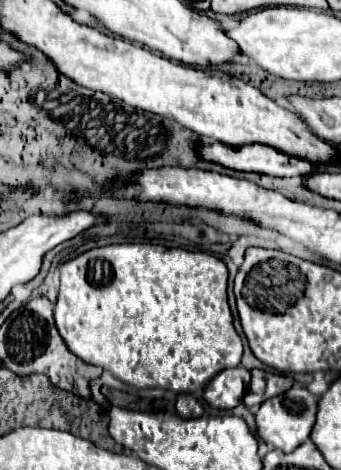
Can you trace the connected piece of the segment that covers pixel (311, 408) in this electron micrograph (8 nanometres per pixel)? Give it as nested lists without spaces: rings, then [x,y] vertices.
[[[292,386],[288,392],[274,396],[270,400],[266,400],[258,412],[256,412],[256,428],[258,428],[258,436],[272,448],[282,450],[282,452],[292,452],[294,448],[298,448],[312,430],[312,424],[316,420],[316,402],[318,396],[310,394],[306,388],[302,386]]]

